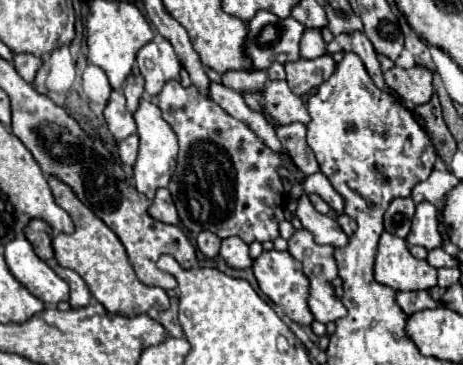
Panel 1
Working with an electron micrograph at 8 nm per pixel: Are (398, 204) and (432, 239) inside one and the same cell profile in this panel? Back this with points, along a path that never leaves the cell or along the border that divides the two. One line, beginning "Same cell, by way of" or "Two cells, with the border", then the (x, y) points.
Two cells, with the border (406, 239), (411, 230), (411, 221), (413, 220), (415, 214), (415, 207), (417, 205)

